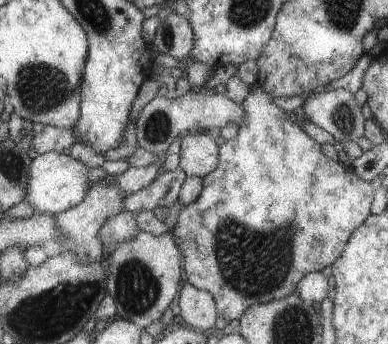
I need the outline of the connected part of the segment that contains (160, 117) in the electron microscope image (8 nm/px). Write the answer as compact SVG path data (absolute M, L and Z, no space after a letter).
M188 91L185 95L175 99L169 99L167 96L155 96L138 113L138 119L134 123L136 141L141 149L154 154L164 153L179 133L194 133L196 131L207 133L212 127L220 129L230 123L238 126L244 117L245 112L241 105L227 99L223 94L202 95L202 93Z

